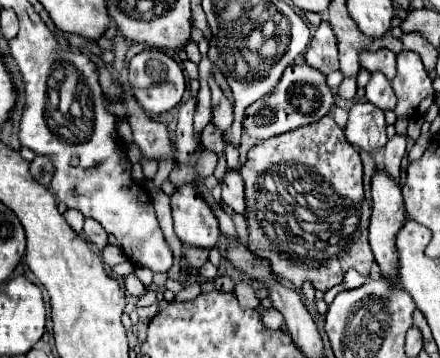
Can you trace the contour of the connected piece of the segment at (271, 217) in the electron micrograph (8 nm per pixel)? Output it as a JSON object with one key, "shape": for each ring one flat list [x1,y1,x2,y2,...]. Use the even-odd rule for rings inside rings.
{"shape":[[325,115,311,127,299,127,255,145,247,155,241,177,247,195,247,247,257,257,269,261,273,275,291,281,297,289,301,289,303,281,311,281,313,287,323,293,339,285,349,269,357,269,361,275,369,277,373,265,373,253,367,241,371,207,363,197,363,163,359,151,347,143,343,129,331,115],[291,227,305,227,305,237,297,237]]}

